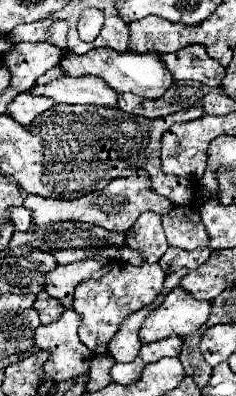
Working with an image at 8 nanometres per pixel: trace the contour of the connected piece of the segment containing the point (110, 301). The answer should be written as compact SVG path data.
M118 263L100 279L88 279L76 287L72 309L82 317L82 323L78 327L78 335L82 343L92 353L106 353L108 341L116 335L116 329L120 327L120 321L126 317L126 313L134 313L136 309L142 309L144 305L150 305L164 283L164 271L158 263L142 263L142 265L130 265L130 263Z

